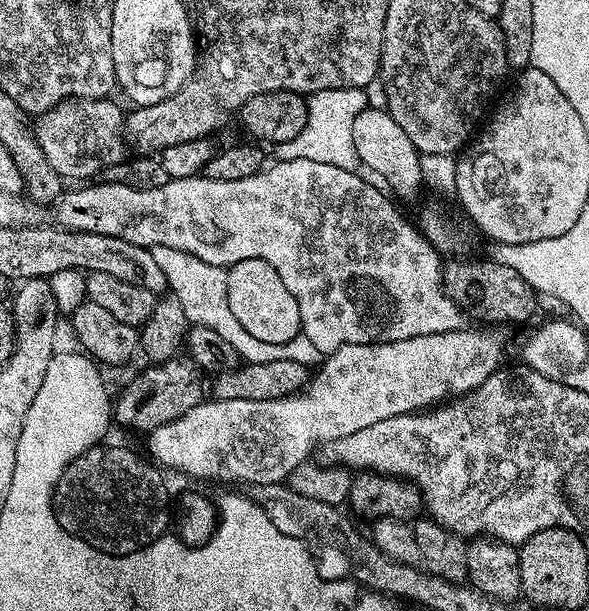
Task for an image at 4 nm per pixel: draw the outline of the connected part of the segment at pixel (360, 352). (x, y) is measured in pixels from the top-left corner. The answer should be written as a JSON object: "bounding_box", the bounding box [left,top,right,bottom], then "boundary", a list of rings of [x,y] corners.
{"bounding_box":[146,327,503,487],"boundary":[[[464,327],[437,335],[417,335],[413,339],[334,349],[322,358],[323,366],[316,373],[314,370],[304,388],[281,399],[204,399],[185,411],[185,415],[150,430],[146,434],[146,456],[164,470],[176,469],[179,473],[204,477],[207,481],[244,481],[247,487],[278,485],[312,456],[314,445],[322,447],[333,439],[345,439],[345,435],[353,435],[353,431],[362,431],[372,423],[381,423],[381,419],[418,413],[448,399],[472,393],[500,368],[502,361],[499,360],[503,357],[503,345],[498,335],[486,333],[483,327],[475,328],[479,329]]]}

